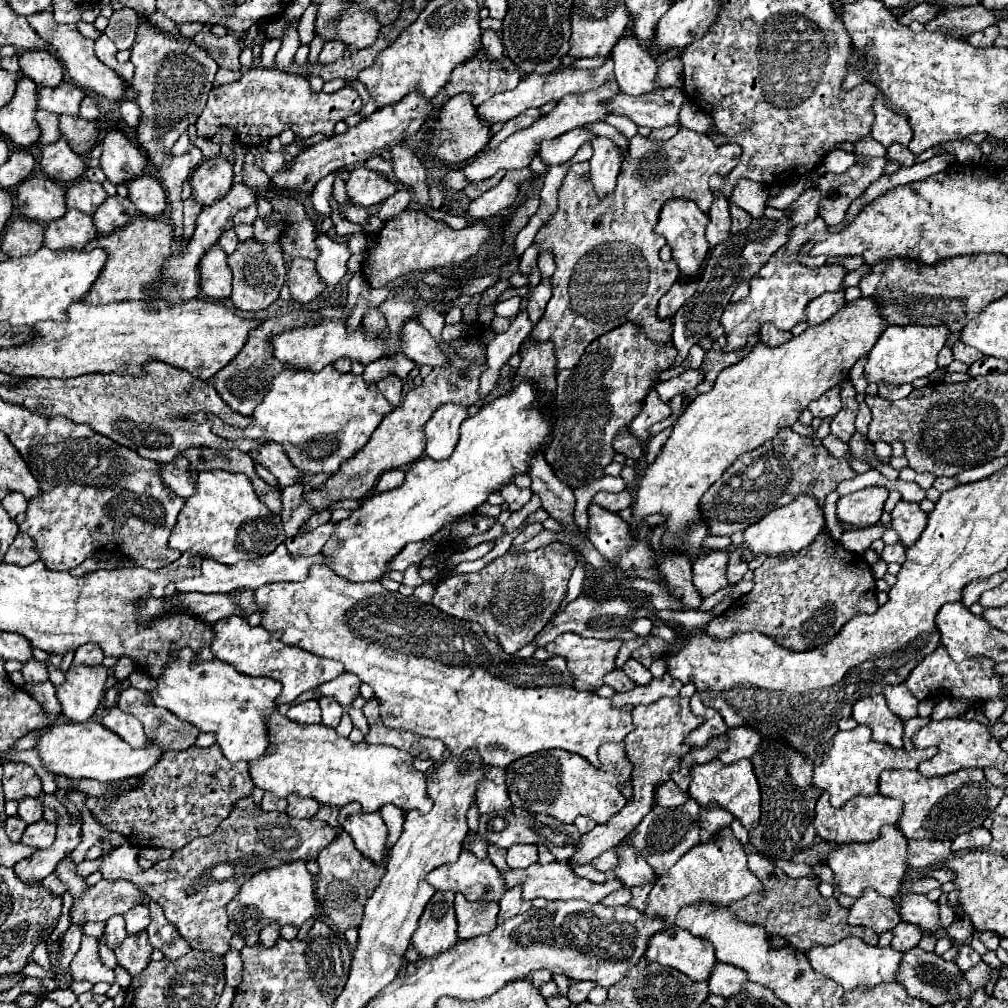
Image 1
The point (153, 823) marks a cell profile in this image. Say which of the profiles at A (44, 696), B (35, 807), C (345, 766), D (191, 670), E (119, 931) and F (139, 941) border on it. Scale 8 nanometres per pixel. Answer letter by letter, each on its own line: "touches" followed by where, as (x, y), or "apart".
A: apart
B: apart
C: touches (249, 776)
D: touches (227, 758)
E: apart
F: apart

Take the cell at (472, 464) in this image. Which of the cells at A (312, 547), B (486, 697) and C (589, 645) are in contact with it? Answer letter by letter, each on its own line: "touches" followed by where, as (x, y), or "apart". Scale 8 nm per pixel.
A: touches (328, 539)
B: touches (347, 579)
C: apart

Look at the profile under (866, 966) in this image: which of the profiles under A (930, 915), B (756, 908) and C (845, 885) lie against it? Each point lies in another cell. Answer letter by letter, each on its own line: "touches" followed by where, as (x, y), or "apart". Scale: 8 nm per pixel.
A: apart
B: touches (841, 940)
C: apart

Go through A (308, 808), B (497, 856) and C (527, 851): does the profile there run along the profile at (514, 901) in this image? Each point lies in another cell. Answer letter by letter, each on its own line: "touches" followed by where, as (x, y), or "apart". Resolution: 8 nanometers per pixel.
A: apart
B: apart
C: apart

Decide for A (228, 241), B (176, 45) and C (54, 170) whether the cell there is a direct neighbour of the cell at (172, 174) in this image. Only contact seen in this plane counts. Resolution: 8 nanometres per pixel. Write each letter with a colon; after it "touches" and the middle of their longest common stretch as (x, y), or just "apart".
A: apart
B: touches (163, 161)
C: apart

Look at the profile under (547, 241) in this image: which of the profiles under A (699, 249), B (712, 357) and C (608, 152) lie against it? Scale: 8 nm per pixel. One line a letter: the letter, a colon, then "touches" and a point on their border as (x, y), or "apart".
A: touches (663, 204)
B: apart
C: touches (612, 191)

